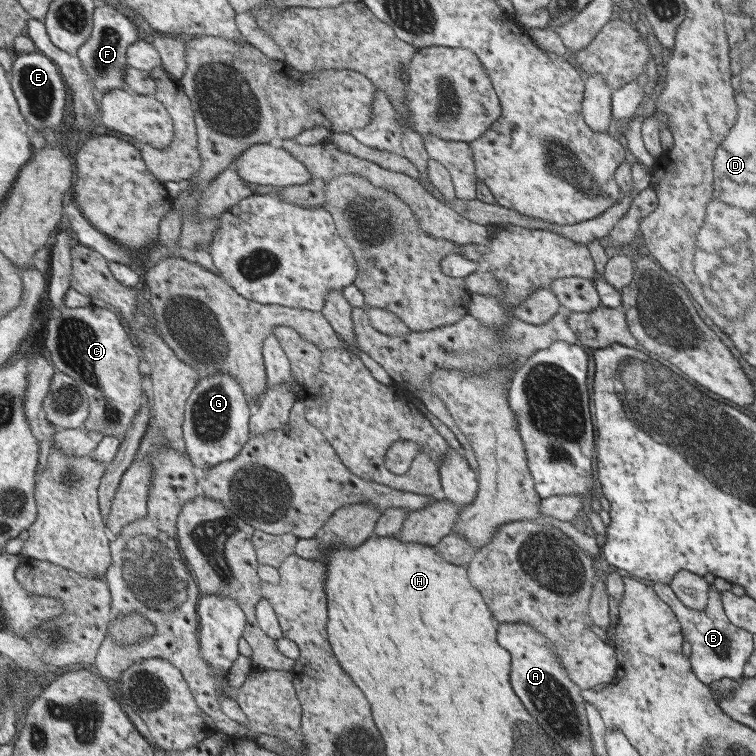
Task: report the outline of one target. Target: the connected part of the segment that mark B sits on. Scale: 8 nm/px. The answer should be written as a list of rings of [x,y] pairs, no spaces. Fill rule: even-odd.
[[[650,582],[649,586],[654,595],[661,599],[673,612],[683,635],[683,640],[691,645],[690,661],[703,684],[710,684],[720,678],[737,678],[742,676],[743,665],[747,662],[752,651],[752,635],[745,630],[735,627],[727,620],[722,607],[720,593],[709,590],[707,604],[701,610],[687,608],[665,584]]]

